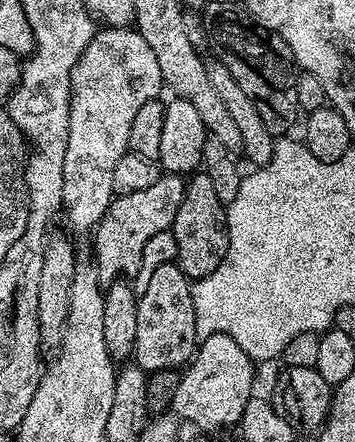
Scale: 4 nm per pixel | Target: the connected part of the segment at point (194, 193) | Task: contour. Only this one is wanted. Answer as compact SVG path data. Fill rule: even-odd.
M203 171L196 172L186 182L181 207L177 207L175 222L169 232L177 239L179 252L177 264L185 276L198 279L213 275L229 251L229 231L227 230L227 211L217 194L213 191L212 180Z

